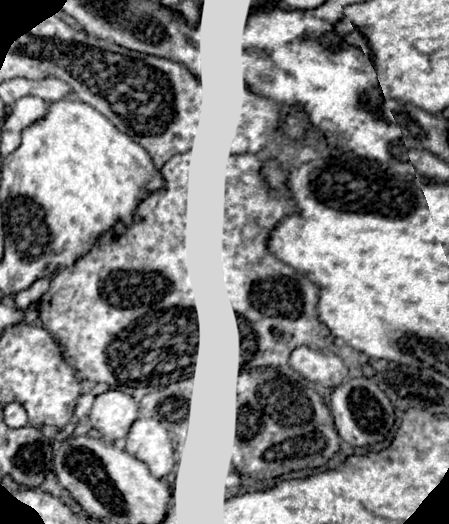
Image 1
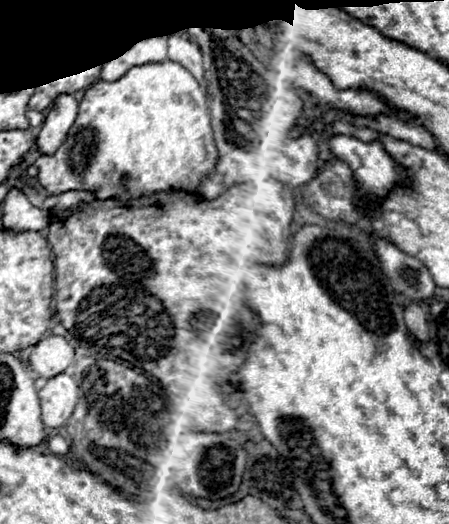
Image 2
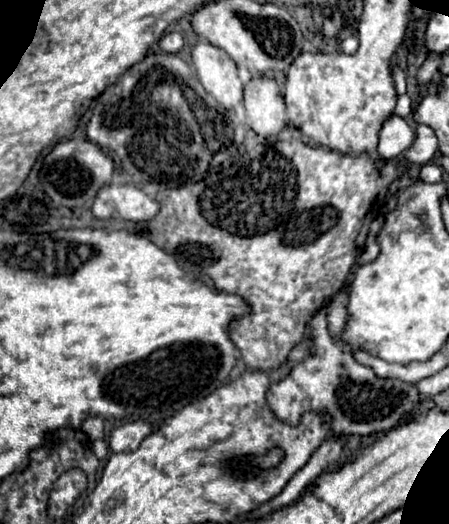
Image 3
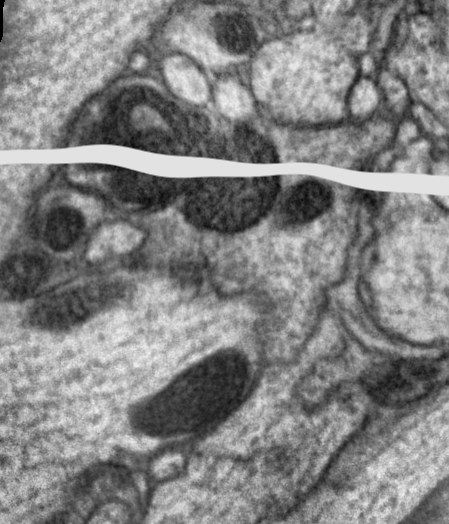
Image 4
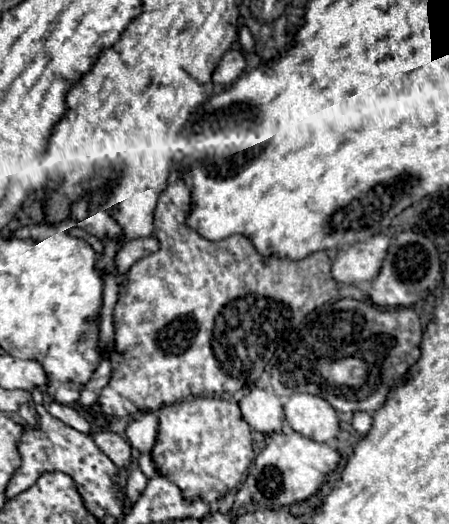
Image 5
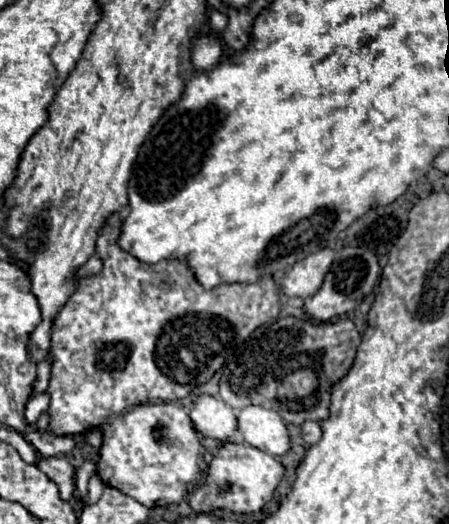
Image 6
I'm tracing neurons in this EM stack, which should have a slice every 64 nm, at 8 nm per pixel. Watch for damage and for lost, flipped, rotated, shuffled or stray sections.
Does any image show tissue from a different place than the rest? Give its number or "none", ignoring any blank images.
none

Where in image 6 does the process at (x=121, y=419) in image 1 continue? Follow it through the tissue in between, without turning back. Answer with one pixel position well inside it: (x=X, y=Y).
(x=216, y=420)

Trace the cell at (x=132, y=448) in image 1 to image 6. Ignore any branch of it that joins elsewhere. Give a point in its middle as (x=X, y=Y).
(x=259, y=427)

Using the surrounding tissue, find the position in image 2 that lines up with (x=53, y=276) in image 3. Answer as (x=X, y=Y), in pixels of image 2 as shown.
(x=314, y=429)

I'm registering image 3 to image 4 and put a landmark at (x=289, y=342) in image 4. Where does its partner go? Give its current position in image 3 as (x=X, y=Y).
(x=272, y=346)

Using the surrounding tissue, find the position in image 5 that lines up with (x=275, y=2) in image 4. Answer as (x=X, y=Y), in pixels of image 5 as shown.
(x=243, y=522)

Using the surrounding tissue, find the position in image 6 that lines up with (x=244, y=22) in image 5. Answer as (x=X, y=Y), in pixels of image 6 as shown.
(x=213, y=14)

